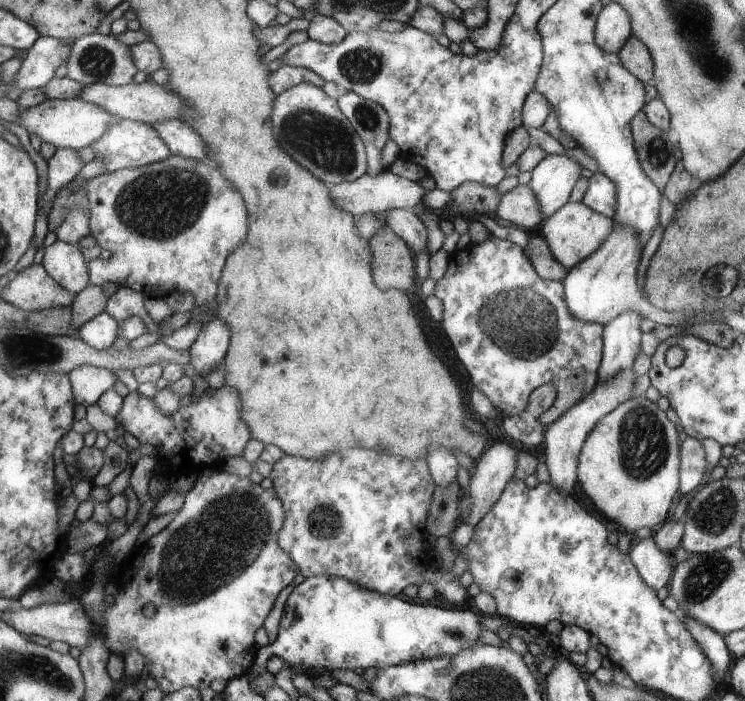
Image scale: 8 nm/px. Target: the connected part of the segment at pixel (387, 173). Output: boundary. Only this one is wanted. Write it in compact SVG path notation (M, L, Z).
M385 170L370 176L367 172L362 177L357 178L354 182L342 182L336 186L329 187L330 196L334 200L334 204L340 210L353 214L356 218L360 218L363 214L380 213L390 209L414 209L416 206L423 206L426 190L420 186L419 182L409 181L404 177L393 174L390 170Z

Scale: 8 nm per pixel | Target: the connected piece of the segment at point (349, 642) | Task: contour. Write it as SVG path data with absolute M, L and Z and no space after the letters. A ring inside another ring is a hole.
M314 575L294 587L288 594L284 612L279 624L276 640L268 646L259 647L256 652L255 663L266 667L272 656L284 660L287 666L293 668L322 668L332 672L334 670L351 670L357 668L366 670L375 668L382 670L389 666L408 664L417 660L430 660L438 656L456 656L460 650L472 648L480 642L482 633L480 615L472 610L448 610L430 604L414 604L400 597L382 596L378 591L372 592L358 583L350 582L346 578L328 575Z

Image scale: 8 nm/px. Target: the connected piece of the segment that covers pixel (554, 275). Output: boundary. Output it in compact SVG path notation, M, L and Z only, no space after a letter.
M528 233L528 240L524 250L526 256L530 258L530 262L533 262L534 270L537 270L537 273L543 279L552 281L564 280L569 270L564 268L562 264L558 264L558 260L552 256L552 251L544 237Z

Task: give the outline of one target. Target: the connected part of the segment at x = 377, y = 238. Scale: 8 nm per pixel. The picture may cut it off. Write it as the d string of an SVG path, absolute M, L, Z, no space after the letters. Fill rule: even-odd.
M389 226L372 236L373 276L382 288L410 290L414 286L414 258L408 243Z

